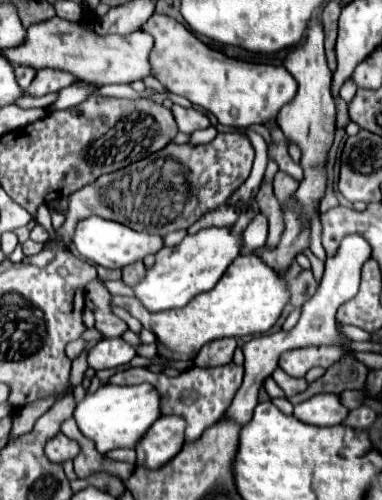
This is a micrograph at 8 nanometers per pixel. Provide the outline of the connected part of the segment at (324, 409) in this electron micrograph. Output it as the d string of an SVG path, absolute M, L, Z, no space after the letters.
M320 393L312 399L294 407L294 417L320 427L340 425L348 417L348 409L340 403L340 395L334 393Z

